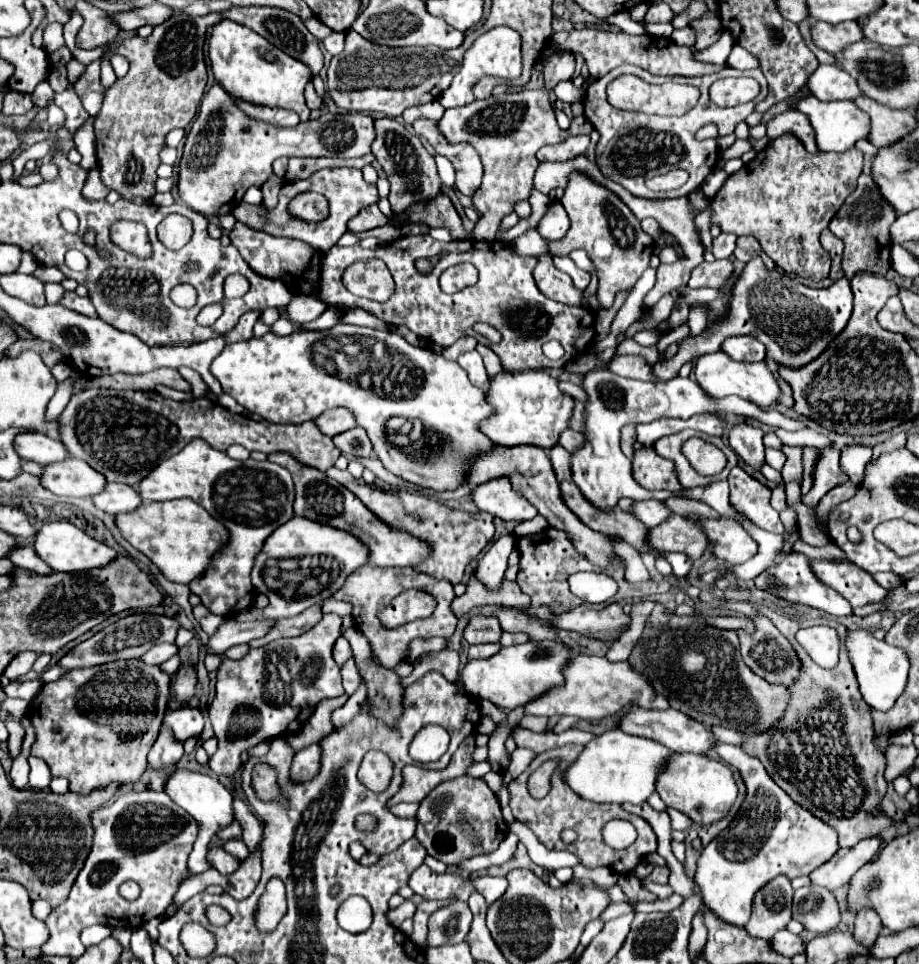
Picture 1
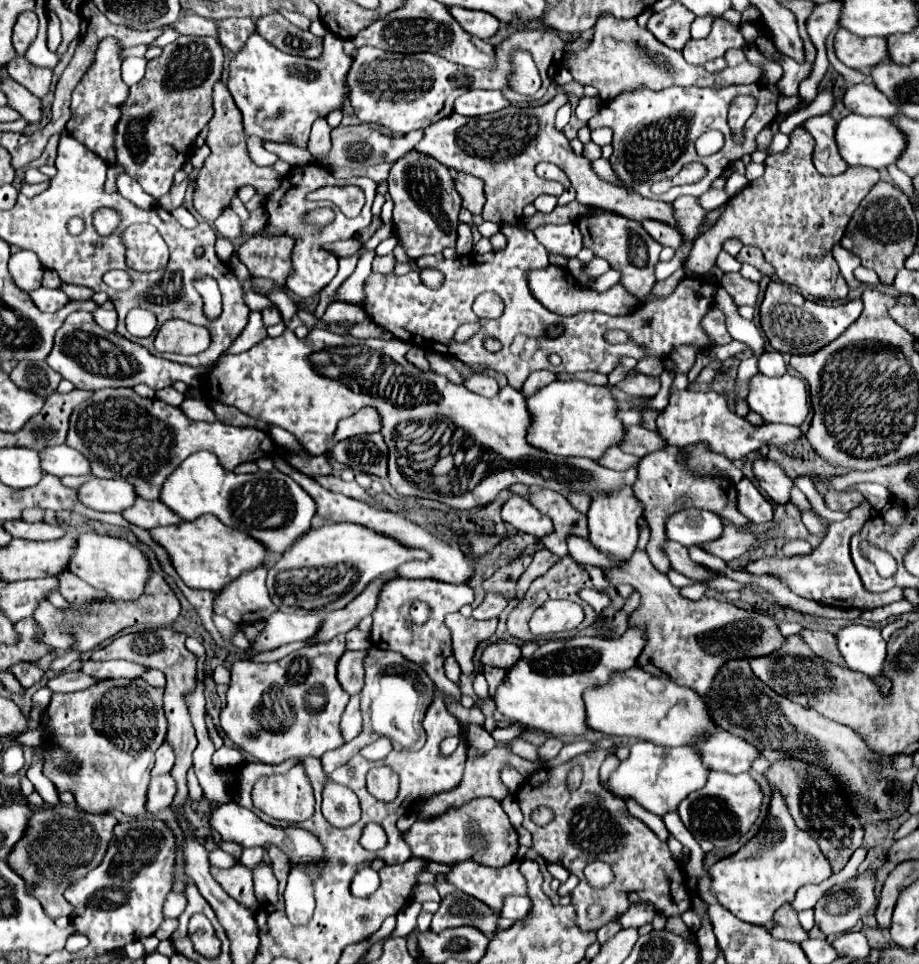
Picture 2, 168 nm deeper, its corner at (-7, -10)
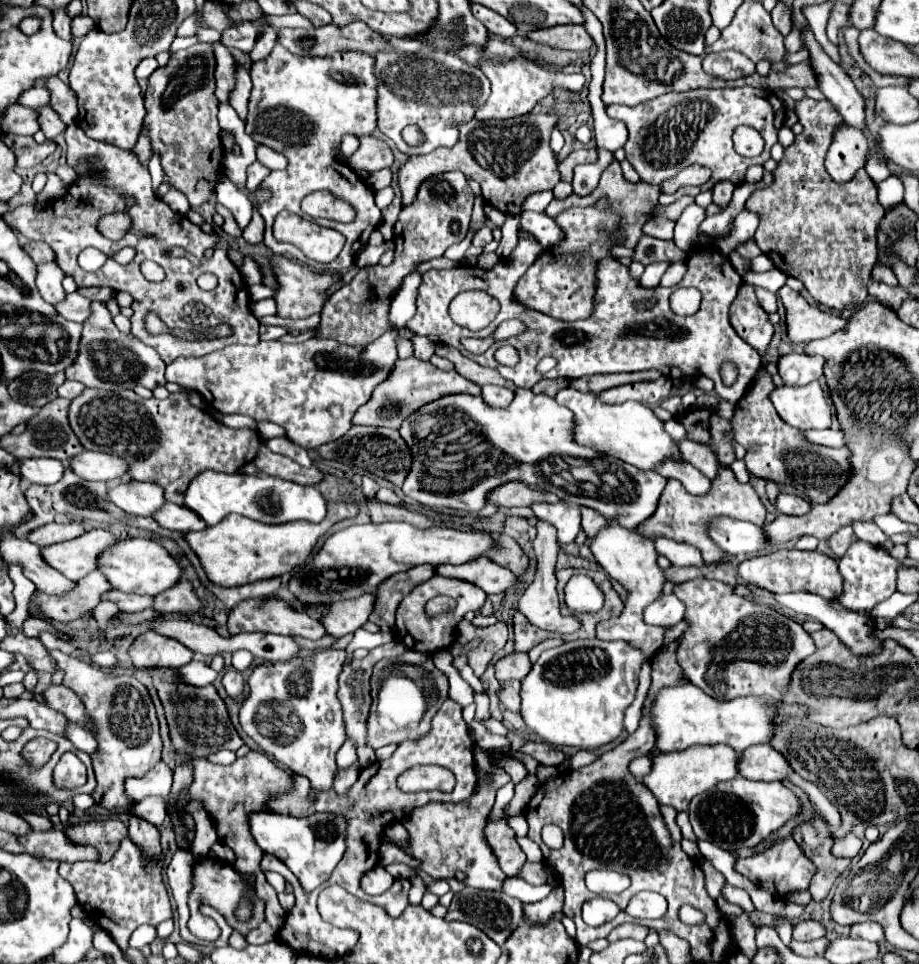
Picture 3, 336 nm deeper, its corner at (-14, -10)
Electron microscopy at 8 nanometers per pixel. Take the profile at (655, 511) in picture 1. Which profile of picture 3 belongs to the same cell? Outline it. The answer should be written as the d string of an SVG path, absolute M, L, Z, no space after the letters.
M728 516L710 520L710 524L706 524L706 530L714 544L730 554L752 554L766 546L762 528L750 522L730 520Z

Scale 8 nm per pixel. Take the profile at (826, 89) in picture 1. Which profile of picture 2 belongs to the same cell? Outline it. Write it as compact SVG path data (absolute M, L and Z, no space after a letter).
M855 84L849 86L845 92L845 106L861 116L881 116L881 118L893 118L899 116L901 110L895 106L883 92L877 90L875 84Z

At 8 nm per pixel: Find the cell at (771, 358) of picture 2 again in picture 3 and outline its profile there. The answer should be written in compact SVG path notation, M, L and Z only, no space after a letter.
M786 354L778 358L778 374L788 386L804 386L822 376L824 360L822 356L806 354Z

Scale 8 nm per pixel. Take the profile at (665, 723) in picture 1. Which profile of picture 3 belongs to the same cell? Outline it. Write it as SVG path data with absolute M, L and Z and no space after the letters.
M754 744L754 746L746 748L744 752L740 752L740 756L742 756L742 764L738 766L738 774L748 780L784 780L790 772L784 756L780 752L776 752L770 744Z

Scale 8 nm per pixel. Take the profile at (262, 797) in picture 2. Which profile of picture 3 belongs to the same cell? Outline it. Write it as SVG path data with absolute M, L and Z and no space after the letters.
M322 650L314 654L302 654L294 660L260 664L252 670L248 678L248 696L242 702L238 720L242 730L276 762L284 764L296 774L304 774L312 788L322 792L332 788L332 778L336 772L336 752L346 740L346 726L342 716L342 704L336 696L338 692L338 674L346 662L346 650Z

